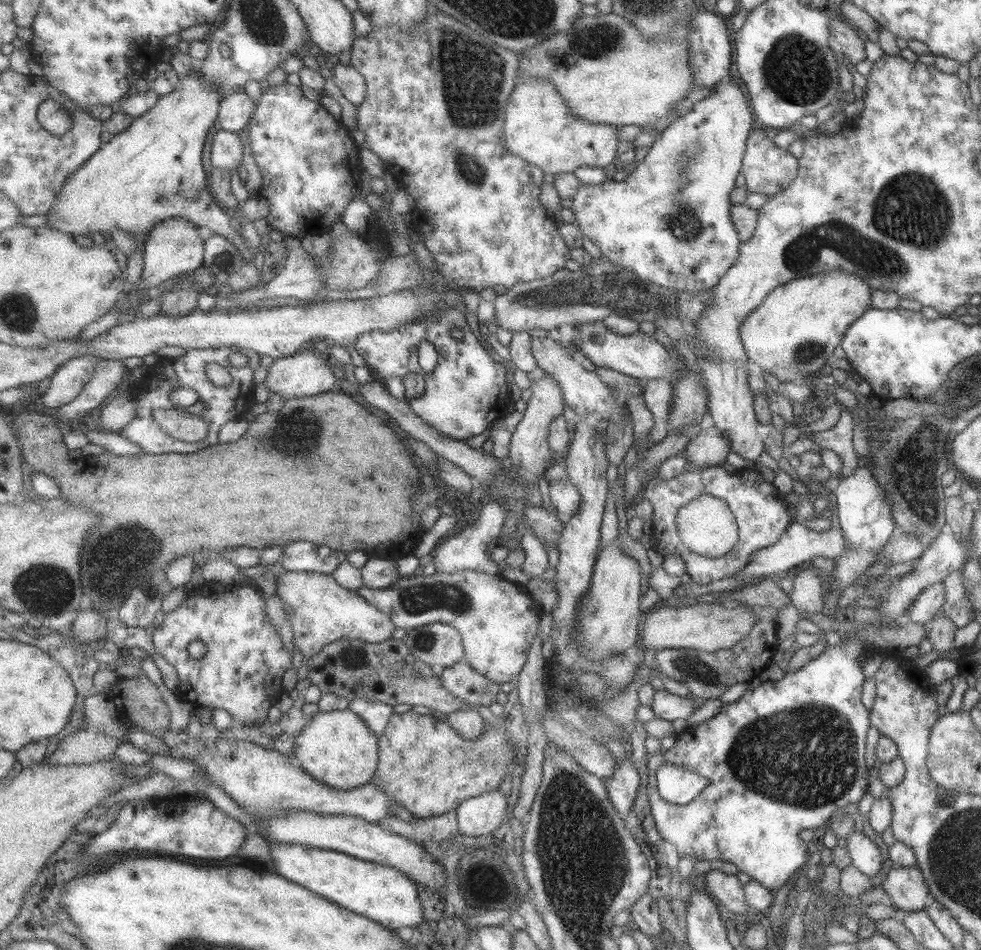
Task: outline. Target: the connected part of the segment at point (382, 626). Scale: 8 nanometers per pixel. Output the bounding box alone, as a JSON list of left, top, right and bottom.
[277,571,397,658]

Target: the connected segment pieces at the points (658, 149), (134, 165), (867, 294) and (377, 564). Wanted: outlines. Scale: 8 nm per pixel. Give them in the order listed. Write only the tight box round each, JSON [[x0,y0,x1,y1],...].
[[572,78,757,292],[47,68,259,264],[739,269,872,383],[361,557,402,589]]

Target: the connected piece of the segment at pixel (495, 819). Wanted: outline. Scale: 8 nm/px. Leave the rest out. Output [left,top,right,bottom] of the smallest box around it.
[457,790,512,837]

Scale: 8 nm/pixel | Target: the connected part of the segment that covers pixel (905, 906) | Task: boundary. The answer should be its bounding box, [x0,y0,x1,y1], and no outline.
[879,864,929,913]

